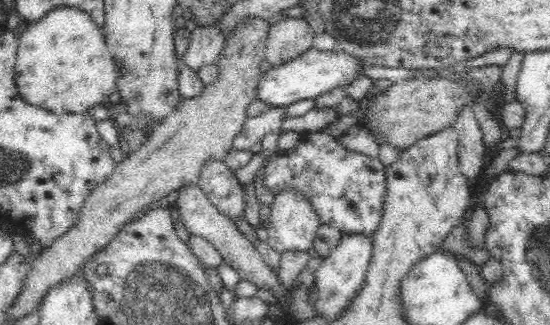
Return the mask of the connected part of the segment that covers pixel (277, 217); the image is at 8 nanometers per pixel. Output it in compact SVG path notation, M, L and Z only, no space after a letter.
M296 189L280 191L270 205L271 215L267 228L268 239L266 243L270 248L282 254L283 252L306 252L313 248L313 240L319 229L320 219L310 205L310 201Z

